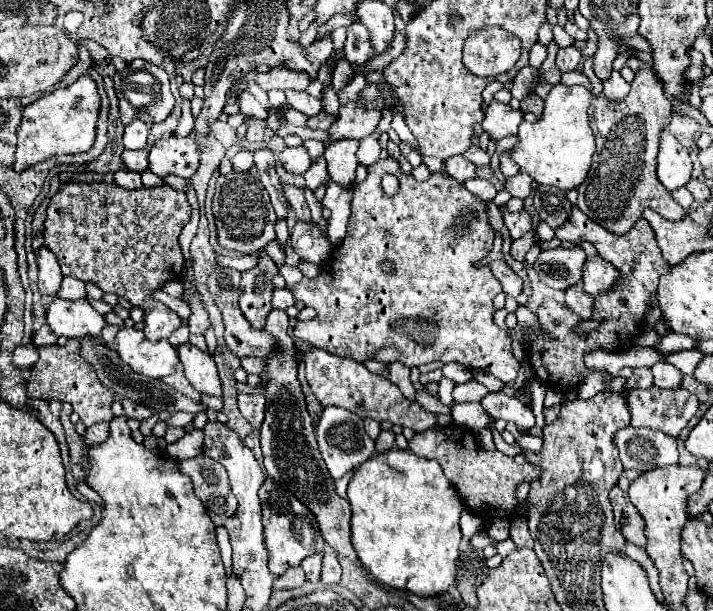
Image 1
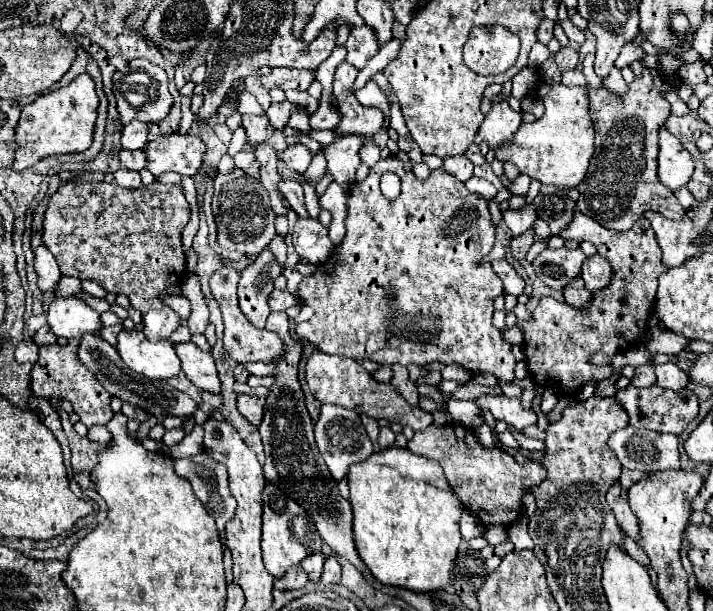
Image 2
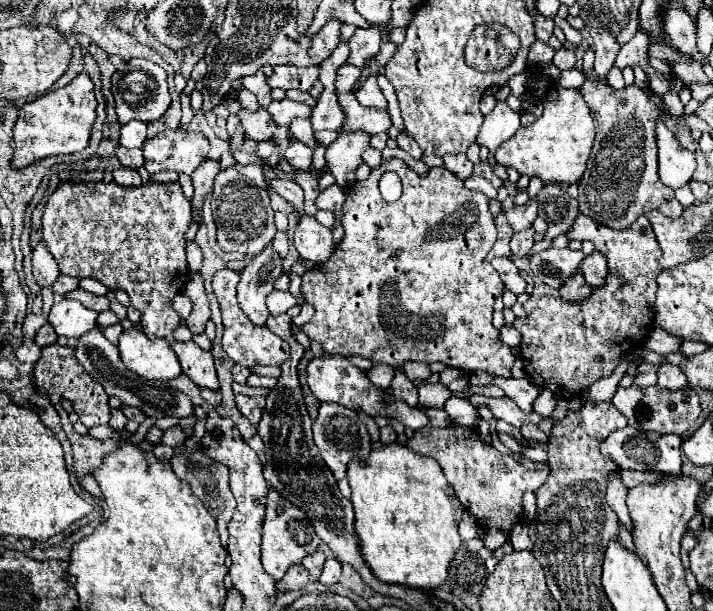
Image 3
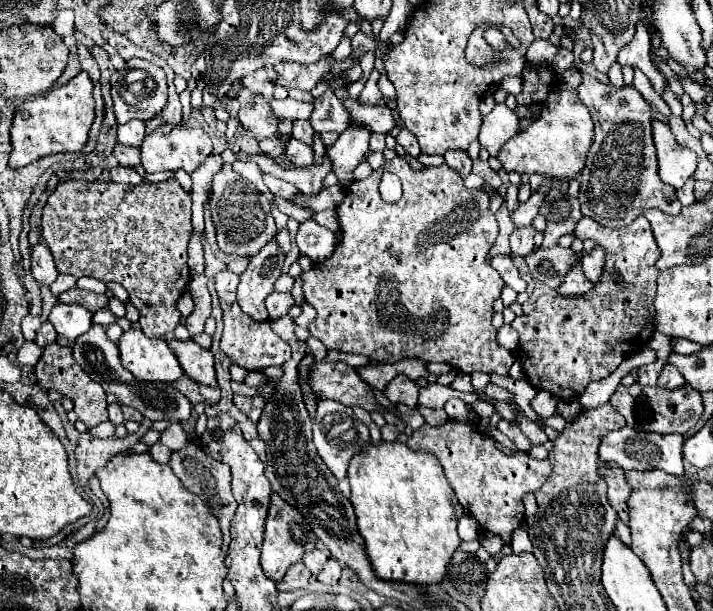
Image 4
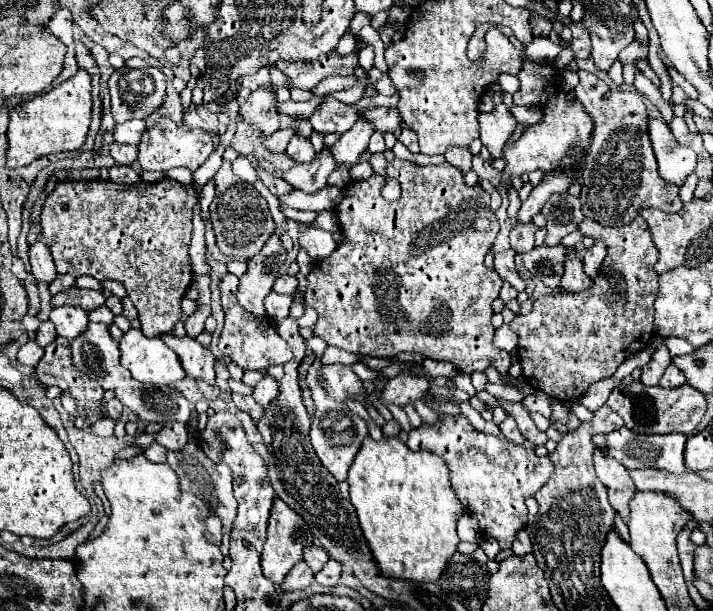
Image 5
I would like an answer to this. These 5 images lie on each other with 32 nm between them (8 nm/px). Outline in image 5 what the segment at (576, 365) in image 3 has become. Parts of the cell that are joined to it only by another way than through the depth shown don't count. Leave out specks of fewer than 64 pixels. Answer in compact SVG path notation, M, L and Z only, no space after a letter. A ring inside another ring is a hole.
M638 216L632 224L620 226L620 228L606 228L600 226L596 220L584 218L578 224L578 232L582 236L591 236L601 239L608 249L608 256L604 260L604 268L600 276L594 280L592 288L588 292L578 294L564 294L564 292L552 292L546 296L540 296L526 316L516 316L510 322L510 328L518 332L518 358L522 364L522 374L526 382L546 392L552 398L558 398L562 402L576 402L586 392L586 388L594 382L600 382L604 378L610 378L616 368L634 352L648 346L648 342L654 338L654 300L658 292L658 274L654 270L654 264L658 262L658 250L652 242L650 228L642 216Z

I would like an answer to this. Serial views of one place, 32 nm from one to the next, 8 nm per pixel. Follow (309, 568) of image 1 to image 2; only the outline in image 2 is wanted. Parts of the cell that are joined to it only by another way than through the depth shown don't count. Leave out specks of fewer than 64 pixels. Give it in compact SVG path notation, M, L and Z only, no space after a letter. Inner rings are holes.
M312 554L312 556L304 558L300 566L306 570L306 574L308 574L308 578L312 582L318 582L320 580L320 572L322 572L322 564L324 564L324 556L322 554Z

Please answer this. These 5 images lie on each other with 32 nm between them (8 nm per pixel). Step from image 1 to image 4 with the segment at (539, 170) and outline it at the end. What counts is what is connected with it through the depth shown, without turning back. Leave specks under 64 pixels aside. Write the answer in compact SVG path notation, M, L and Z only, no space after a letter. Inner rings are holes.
M554 90L544 102L542 114L501 148L497 159L507 173L540 174L544 178L574 180L582 170L594 138L594 122L576 90Z

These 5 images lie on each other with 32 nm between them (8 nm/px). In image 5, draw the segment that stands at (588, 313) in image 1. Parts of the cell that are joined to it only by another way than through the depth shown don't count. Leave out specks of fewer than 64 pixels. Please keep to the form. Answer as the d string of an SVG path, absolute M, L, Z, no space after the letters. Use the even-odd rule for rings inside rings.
M570 248L570 250L568 250L568 268L564 270L560 290L562 290L562 292L584 292L584 290L588 290L590 286L592 286L592 280L588 280L588 276L584 276L582 260L578 258L576 250Z

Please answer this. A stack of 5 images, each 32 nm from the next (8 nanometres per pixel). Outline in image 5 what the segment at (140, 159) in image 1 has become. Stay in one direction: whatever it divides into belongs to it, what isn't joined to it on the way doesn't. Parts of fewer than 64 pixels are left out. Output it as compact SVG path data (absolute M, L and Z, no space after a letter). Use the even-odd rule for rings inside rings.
M118 142L112 144L110 154L116 160L116 164L124 164L124 166L130 166L132 162L138 160L138 148L136 146L126 146L126 144L118 144Z

